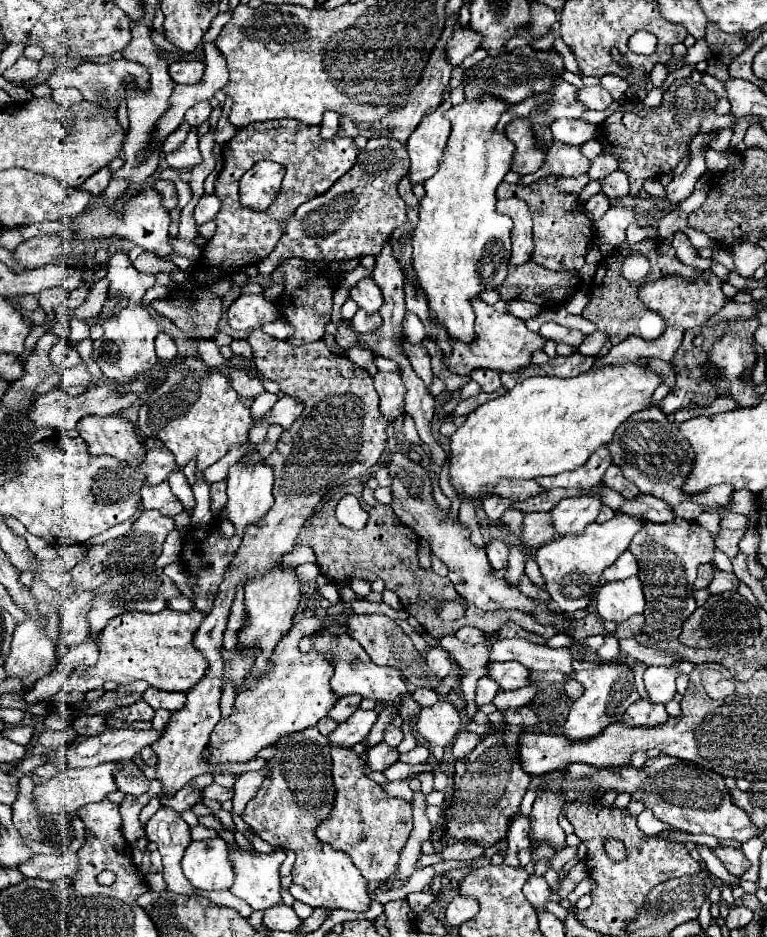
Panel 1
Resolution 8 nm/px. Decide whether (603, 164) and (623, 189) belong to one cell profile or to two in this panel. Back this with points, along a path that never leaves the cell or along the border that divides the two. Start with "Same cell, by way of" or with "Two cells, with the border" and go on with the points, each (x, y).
Two cells, with the border (599, 180), (603, 179), (605, 175), (609, 175), (609, 173), (613, 173), (613, 171), (617, 171), (617, 169), (619, 169)

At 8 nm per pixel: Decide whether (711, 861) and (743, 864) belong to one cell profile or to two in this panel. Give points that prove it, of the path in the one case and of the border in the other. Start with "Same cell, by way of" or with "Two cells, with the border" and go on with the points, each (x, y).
Two cells, with the border (711, 848), (711, 851), (723, 863), (725, 869), (731, 875), (740, 879)

